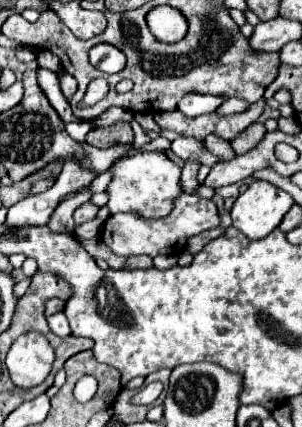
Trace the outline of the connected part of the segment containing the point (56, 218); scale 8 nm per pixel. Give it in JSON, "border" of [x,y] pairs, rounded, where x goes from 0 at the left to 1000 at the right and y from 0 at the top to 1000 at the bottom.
{"border":[[[272,450],[272,454],[252,454],[245,464],[232,464],[232,468],[199,473],[192,487],[172,496],[172,506],[166,506],[166,515],[159,515],[152,529],[159,529],[172,543],[232,543],[232,548],[238,548],[238,543],[245,543],[238,496],[252,492],[252,482],[291,473],[298,459],[305,459],[298,450]]]}

